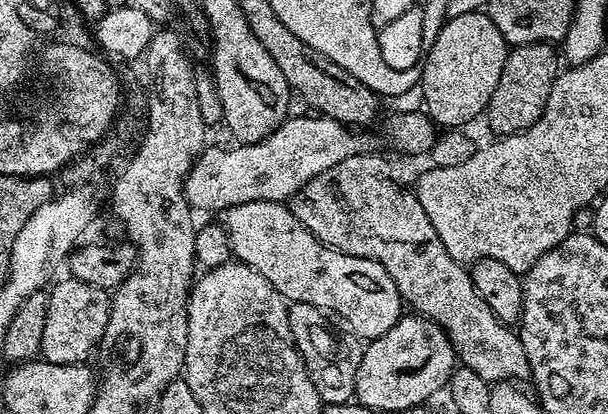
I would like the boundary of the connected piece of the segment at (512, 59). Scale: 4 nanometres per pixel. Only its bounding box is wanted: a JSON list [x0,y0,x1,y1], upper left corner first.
[483,42,559,137]

